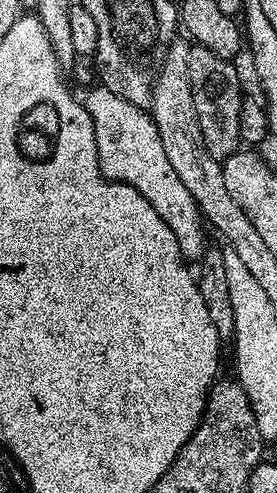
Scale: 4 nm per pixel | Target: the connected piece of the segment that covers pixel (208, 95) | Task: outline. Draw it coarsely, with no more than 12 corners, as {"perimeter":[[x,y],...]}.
{"perimeter":[[200,46],[187,74],[203,146],[225,161],[241,147],[238,65]]}

